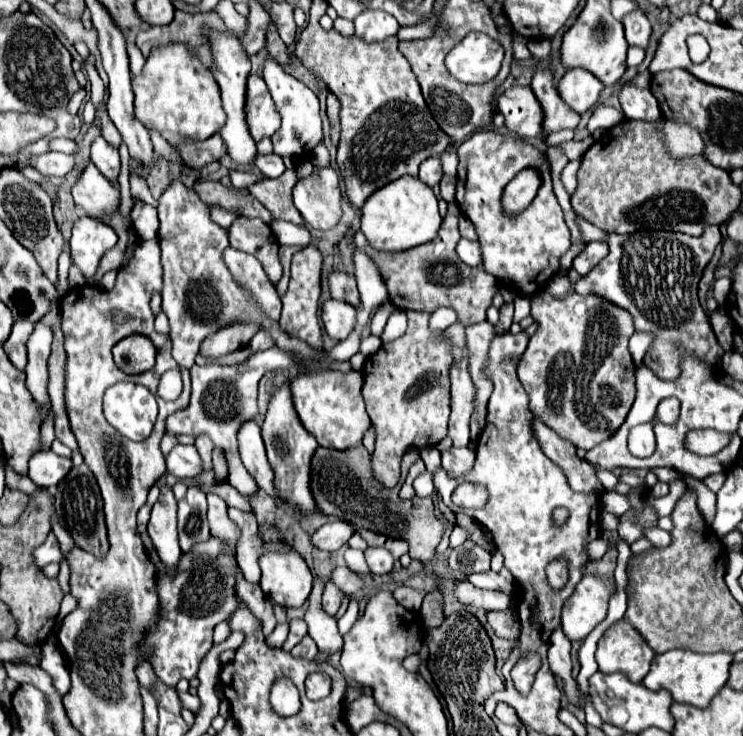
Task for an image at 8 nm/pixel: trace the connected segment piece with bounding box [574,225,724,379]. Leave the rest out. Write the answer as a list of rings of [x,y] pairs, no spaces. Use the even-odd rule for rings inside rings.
[[[716,225],[706,227],[702,237],[690,237],[672,231],[636,231],[632,235],[610,233],[610,253],[598,267],[574,283],[574,291],[580,295],[596,293],[604,299],[610,299],[614,305],[630,311],[636,331],[656,333],[656,341],[648,351],[646,365],[658,377],[678,377],[680,355],[676,343],[682,343],[682,347],[694,351],[706,363],[720,367],[724,349],[718,345],[708,315],[698,301],[698,281],[720,241],[722,233]]]

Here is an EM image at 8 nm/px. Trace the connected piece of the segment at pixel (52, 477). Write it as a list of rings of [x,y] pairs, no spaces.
[[[36,451],[30,459],[30,473],[28,477],[38,487],[54,487],[60,483],[66,473],[72,469],[72,461],[68,457],[58,457],[52,451]]]

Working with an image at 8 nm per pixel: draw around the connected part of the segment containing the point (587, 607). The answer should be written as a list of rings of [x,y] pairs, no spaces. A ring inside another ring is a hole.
[[[590,573],[576,585],[562,607],[562,629],[570,641],[582,641],[608,615],[608,601],[616,593],[614,577]]]

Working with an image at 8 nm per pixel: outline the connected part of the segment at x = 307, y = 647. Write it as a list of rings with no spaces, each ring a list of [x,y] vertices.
[[[308,635],[292,649],[292,655],[302,657],[302,659],[308,659],[308,661],[314,661],[316,653],[318,653],[318,647],[316,647],[316,643]]]

